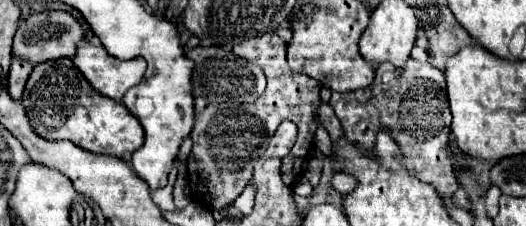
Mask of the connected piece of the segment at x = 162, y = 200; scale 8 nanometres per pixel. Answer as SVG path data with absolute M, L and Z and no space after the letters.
M172 182L162 188L162 190L152 190L150 192L154 204L160 208L160 210L174 210L174 202L172 202Z

